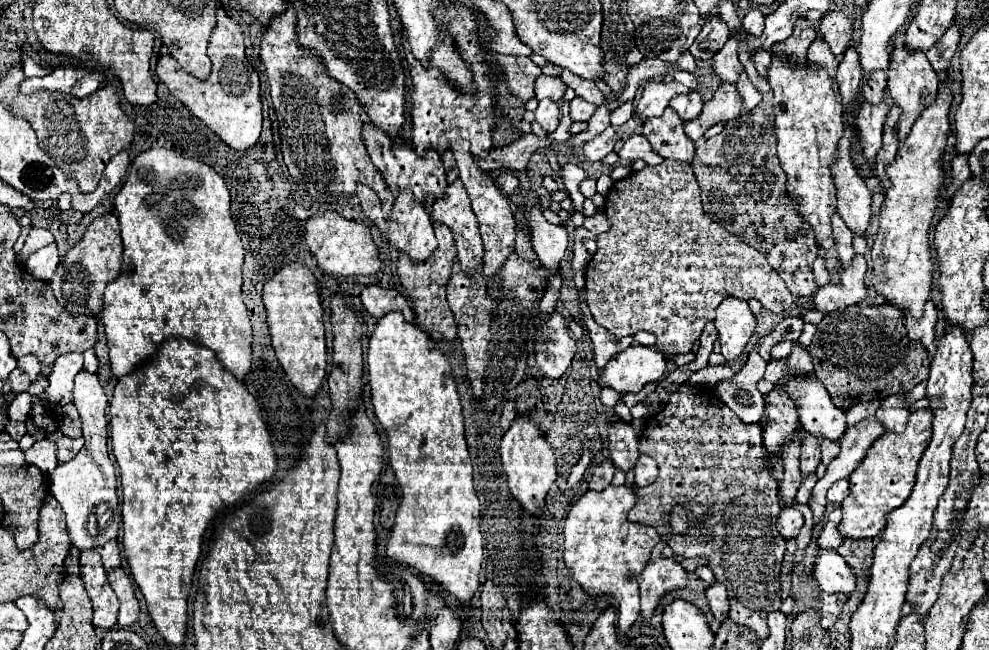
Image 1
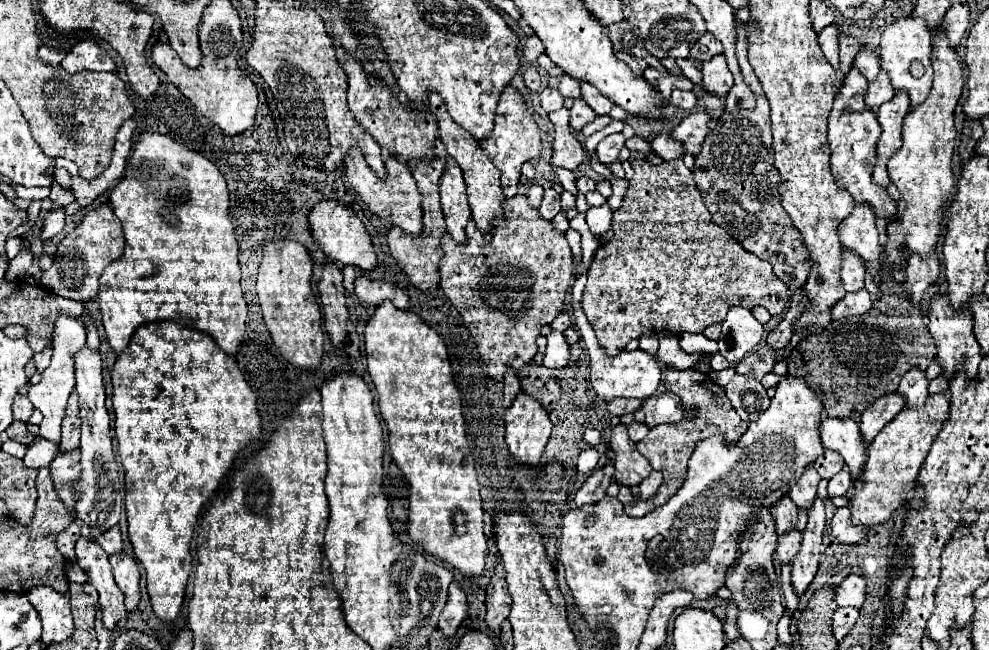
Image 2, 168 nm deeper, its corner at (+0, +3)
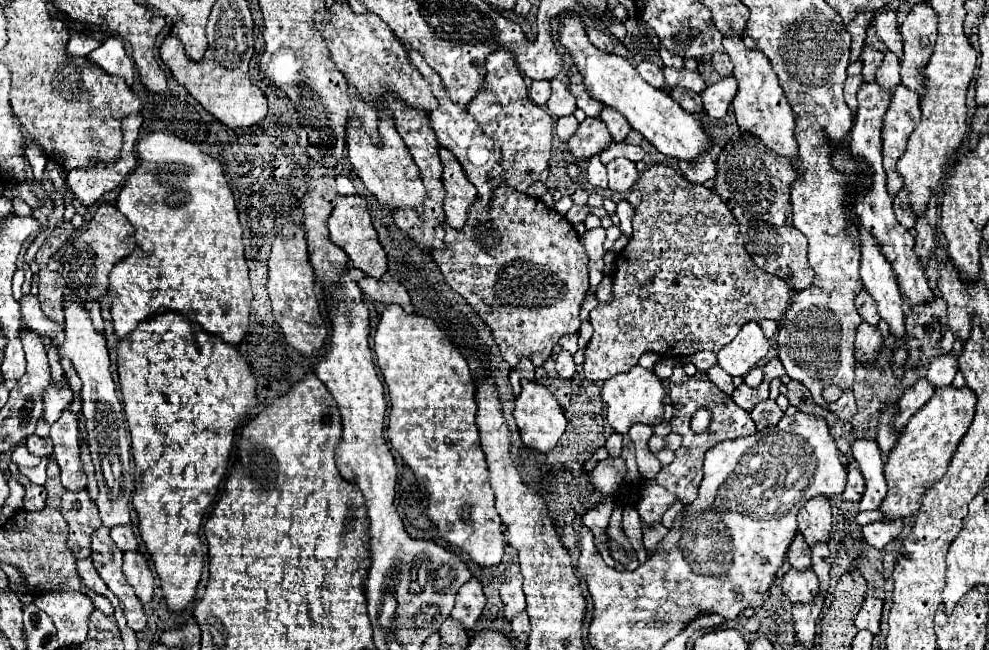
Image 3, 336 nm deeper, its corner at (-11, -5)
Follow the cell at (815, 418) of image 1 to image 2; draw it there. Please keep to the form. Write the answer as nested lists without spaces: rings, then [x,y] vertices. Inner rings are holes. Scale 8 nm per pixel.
[[[826,417],[820,427],[820,437],[826,449],[838,451],[850,467],[852,481],[862,477],[862,467],[868,457],[868,447],[860,443],[860,427],[852,419]]]

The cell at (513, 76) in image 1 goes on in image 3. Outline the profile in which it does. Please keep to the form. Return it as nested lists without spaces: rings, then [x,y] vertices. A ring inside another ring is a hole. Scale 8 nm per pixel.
[[[533,81],[531,89],[529,89],[529,97],[537,103],[537,105],[545,105],[547,99],[551,95],[551,85],[549,81]]]

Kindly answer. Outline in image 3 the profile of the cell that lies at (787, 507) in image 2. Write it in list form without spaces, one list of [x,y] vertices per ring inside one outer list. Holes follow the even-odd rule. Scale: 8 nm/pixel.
[[[795,533],[793,541],[791,541],[791,547],[787,551],[787,561],[791,563],[791,567],[795,569],[803,569],[803,567],[809,567],[811,565],[811,553],[809,553],[809,545],[807,541],[803,539],[803,533]]]

